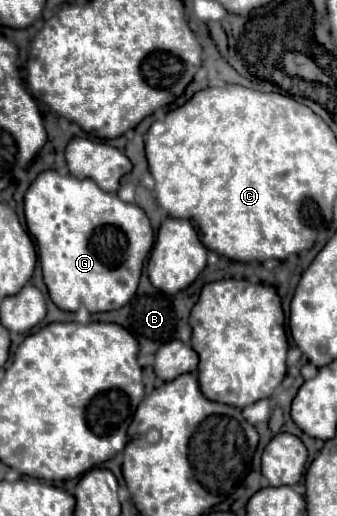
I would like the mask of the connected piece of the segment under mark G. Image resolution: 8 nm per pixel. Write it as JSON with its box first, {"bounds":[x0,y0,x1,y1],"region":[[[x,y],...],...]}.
{"bounds":[24,171,154,313],"region":[[[42,171],[34,181],[32,185],[28,187],[26,195],[24,195],[24,213],[26,221],[26,229],[30,233],[30,237],[34,239],[36,247],[38,247],[38,257],[40,257],[40,265],[42,265],[42,275],[44,275],[44,283],[48,287],[48,293],[50,293],[50,299],[56,303],[56,307],[60,307],[62,311],[78,311],[78,307],[86,307],[90,313],[102,313],[102,311],[114,311],[114,309],[120,309],[124,307],[136,293],[136,287],[138,287],[138,279],[140,279],[144,263],[150,255],[150,249],[152,249],[152,243],[154,243],[154,231],[152,231],[152,225],[150,225],[150,219],[146,217],[146,213],[138,207],[138,205],[132,205],[132,203],[124,203],[122,199],[118,199],[118,195],[114,193],[106,193],[102,191],[92,179],[76,179],[72,175],[58,175],[56,171]]]}

